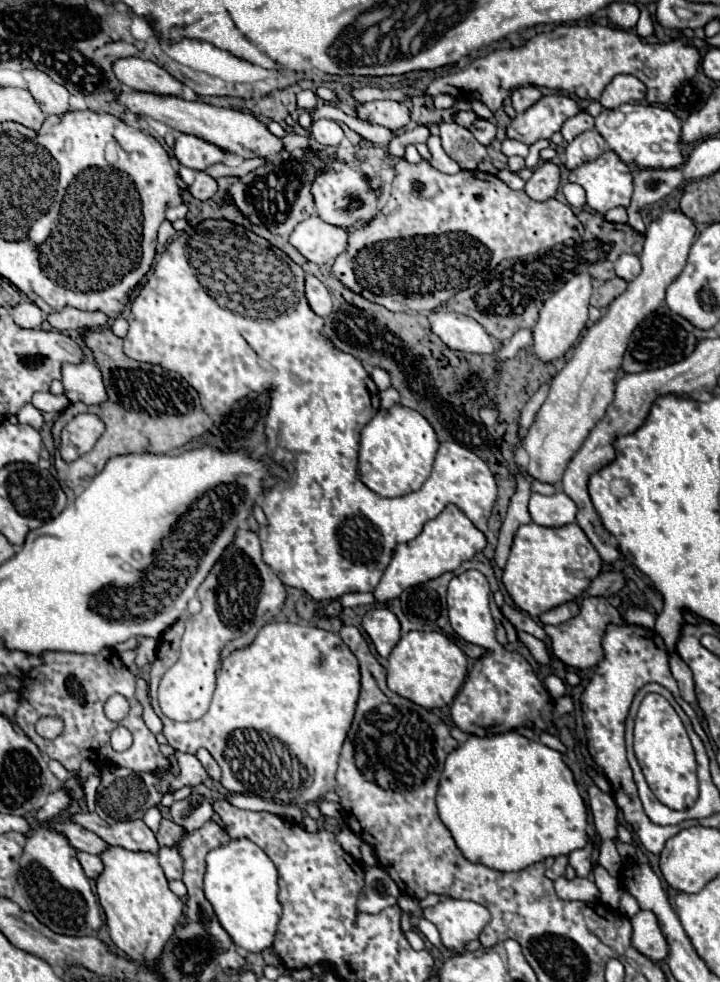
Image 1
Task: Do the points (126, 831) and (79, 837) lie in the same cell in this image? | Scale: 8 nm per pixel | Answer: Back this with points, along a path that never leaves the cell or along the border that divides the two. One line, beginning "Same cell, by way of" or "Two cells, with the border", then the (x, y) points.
Two cells, with the border (71, 821), (83, 826), (86, 830), (90, 830), (90, 832), (94, 832), (102, 840), (108, 842), (110, 846)

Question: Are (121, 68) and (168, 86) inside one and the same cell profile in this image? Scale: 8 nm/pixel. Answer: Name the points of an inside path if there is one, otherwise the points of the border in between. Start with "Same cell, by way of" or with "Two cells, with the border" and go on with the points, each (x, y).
Same cell, by way of (144, 73)

